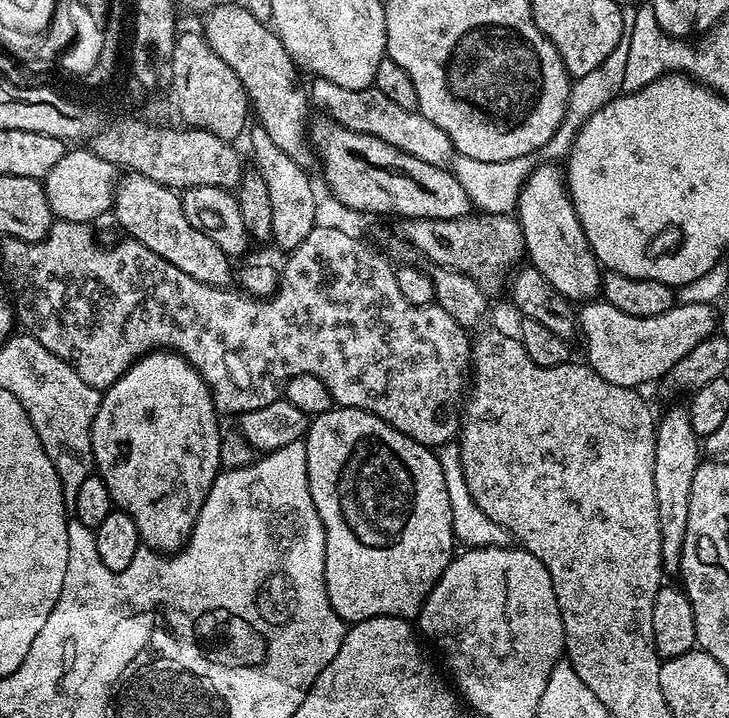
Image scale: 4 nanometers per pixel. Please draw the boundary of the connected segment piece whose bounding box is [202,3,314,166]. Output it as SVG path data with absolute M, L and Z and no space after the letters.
M232 4L215 5L214 10L207 13L208 21L202 25L204 37L234 74L238 74L238 82L242 82L244 93L248 95L251 111L256 116L266 134L274 141L274 146L282 150L282 154L290 154L294 162L305 166L314 160L314 149L306 142L310 136L310 96L300 89L300 80L296 77L298 67L292 60L283 42L268 24L260 24L247 7L235 8Z

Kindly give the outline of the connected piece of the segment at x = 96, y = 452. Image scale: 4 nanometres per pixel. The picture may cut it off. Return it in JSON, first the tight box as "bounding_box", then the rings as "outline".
{"bounding_box":[92,350,222,553],"outline":[[[153,350],[146,356],[141,356],[135,364],[132,364],[124,372],[118,382],[114,382],[100,397],[100,405],[96,411],[96,417],[92,423],[92,459],[94,461],[95,471],[106,482],[106,490],[110,490],[110,498],[113,505],[119,511],[130,514],[138,526],[138,534],[141,541],[149,547],[156,548],[157,551],[173,553],[180,551],[185,544],[192,538],[192,527],[202,510],[202,502],[206,502],[206,494],[210,494],[210,486],[216,481],[218,473],[221,471],[220,459],[222,453],[220,450],[220,441],[222,429],[218,421],[218,413],[212,395],[208,389],[208,384],[198,374],[194,366],[185,362],[183,356],[171,350]]]}

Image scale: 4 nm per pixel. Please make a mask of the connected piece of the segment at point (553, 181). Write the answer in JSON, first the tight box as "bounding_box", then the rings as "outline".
{"bounding_box":[515,163,602,302],"outline":[[[537,163],[516,198],[515,215],[522,226],[524,251],[530,264],[569,302],[587,302],[601,295],[602,265],[578,222],[562,172],[552,164]]]}

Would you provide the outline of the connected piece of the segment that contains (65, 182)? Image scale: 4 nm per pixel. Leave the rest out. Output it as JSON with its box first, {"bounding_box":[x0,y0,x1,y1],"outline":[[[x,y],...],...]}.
{"bounding_box":[42,146,118,225],"outline":[[[84,146],[73,147],[76,148],[73,152],[72,149],[65,151],[64,156],[58,160],[58,166],[50,170],[42,183],[56,220],[91,225],[92,220],[98,219],[103,212],[113,211],[118,169],[115,164],[106,162],[106,158],[98,158],[98,154],[94,154],[87,147],[80,147]]]}

